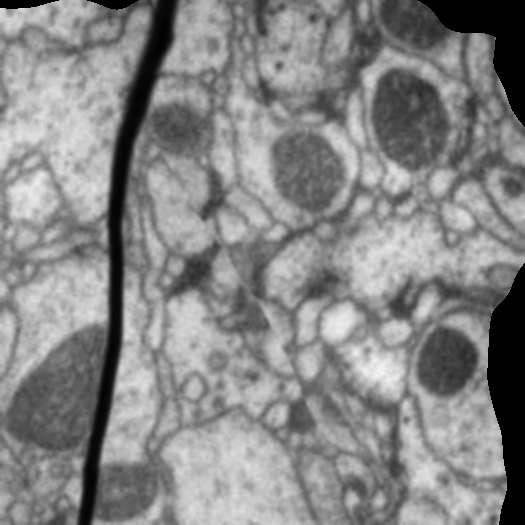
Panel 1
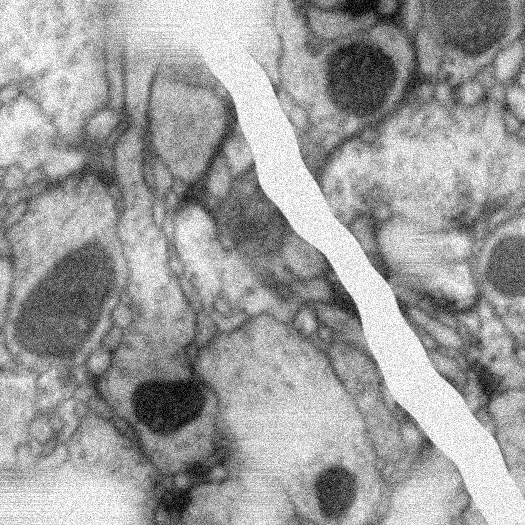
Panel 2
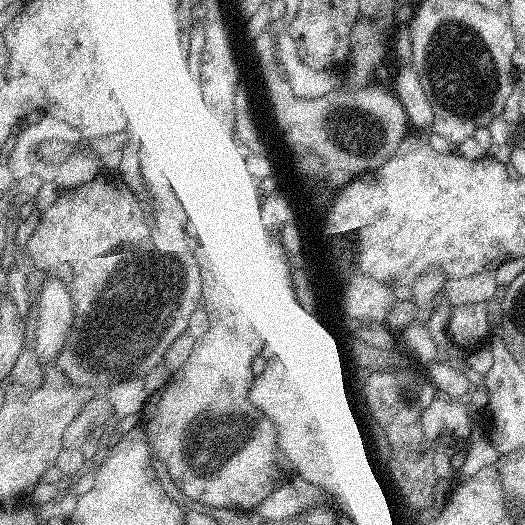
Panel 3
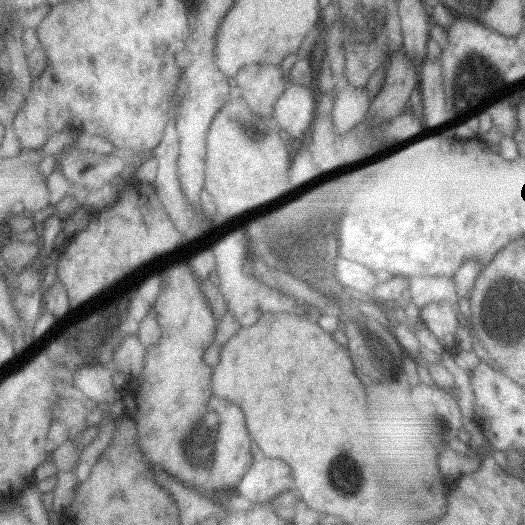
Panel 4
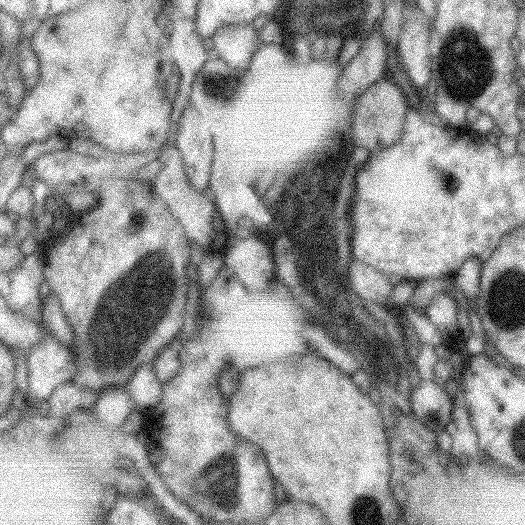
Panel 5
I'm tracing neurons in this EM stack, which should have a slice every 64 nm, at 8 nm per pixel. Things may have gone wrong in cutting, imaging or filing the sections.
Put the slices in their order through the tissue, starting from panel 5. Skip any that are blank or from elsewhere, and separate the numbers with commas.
5, 4, 3, 2, 1

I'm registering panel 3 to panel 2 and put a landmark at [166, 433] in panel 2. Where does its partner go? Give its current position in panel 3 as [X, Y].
[205, 469]

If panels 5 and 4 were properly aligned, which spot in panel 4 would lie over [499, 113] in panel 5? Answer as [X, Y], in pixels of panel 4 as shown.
[496, 117]

